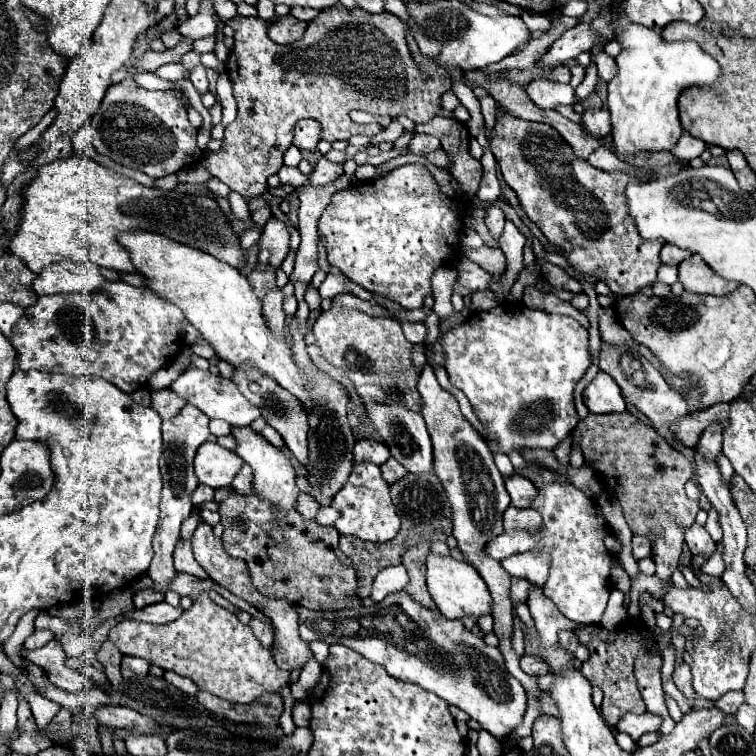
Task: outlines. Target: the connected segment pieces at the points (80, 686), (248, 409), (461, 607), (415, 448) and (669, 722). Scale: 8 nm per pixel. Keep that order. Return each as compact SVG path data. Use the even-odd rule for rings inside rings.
M50 640L44 648L38 648L38 650L24 650L22 648L22 656L28 658L30 662L34 662L36 666L40 666L44 670L46 678L54 686L58 686L66 692L84 690L84 686L86 686L84 676L64 664L66 654L64 654L64 648L58 640Z
M190 366L188 370L184 370L180 374L178 380L174 380L168 386L172 392L176 392L178 396L182 396L188 404L196 406L200 412L204 412L208 418L220 418L226 420L230 426L250 426L258 416L260 416L260 408L256 408L252 402L248 402L240 390L236 388L236 384L232 384L232 380L222 378L222 376L214 376L208 370L198 370L194 366Z
M434 554L428 556L426 564L428 564L428 592L436 602L438 610L446 618L462 618L462 616L480 618L492 612L492 596L474 566L466 562L458 562L450 556L434 556Z
M396 402L372 404L366 406L366 414L374 426L374 430L382 436L384 444L388 444L392 456L408 470L408 472L432 472L432 442L424 424L424 418L418 412L412 412Z
M642 654L636 658L636 678L638 678L638 688L642 692L646 708L652 714L658 714L664 718L660 726L660 734L670 734L674 730L674 720L670 718L668 708L664 704L660 668L662 668L662 658L656 654Z

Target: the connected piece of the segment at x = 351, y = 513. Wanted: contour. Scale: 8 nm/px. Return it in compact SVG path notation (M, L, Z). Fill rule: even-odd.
M354 462L348 482L332 500L332 508L340 510L342 514L334 524L340 534L352 534L372 542L386 542L392 540L400 530L400 518L396 516L396 508L388 494L388 482L382 478L380 468L372 462Z

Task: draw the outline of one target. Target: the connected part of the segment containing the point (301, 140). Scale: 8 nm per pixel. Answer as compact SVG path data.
M300 120L294 126L294 140L292 144L296 148L316 150L316 144L320 142L320 124L316 120Z

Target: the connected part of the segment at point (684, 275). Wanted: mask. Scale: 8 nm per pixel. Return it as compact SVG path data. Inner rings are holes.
M692 254L688 260L682 260L678 264L678 282L684 286L686 292L694 294L714 294L714 296L724 296L736 290L740 284L724 280L716 276L700 256Z

